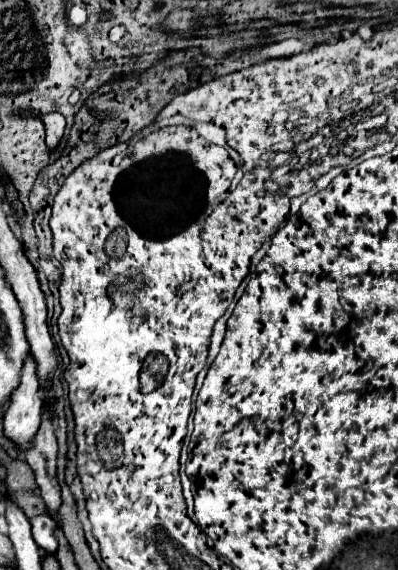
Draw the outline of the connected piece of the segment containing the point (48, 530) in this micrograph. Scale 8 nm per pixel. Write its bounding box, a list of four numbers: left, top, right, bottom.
[30,514,58,552]

